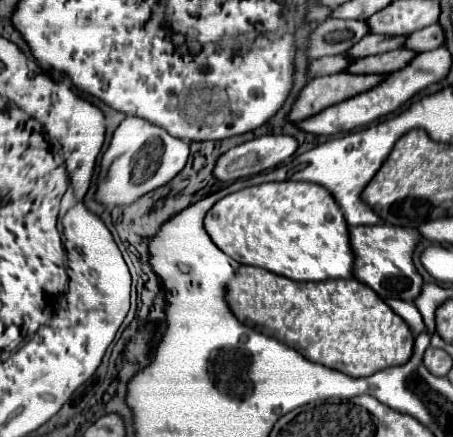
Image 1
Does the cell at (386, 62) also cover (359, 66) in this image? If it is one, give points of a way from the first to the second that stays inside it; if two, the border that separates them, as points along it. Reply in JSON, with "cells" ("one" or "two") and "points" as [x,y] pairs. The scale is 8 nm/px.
{"cells":"one","points":[[373,66]]}

